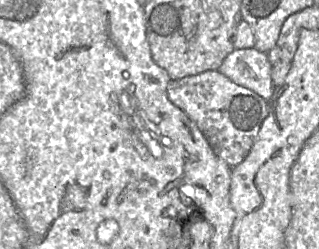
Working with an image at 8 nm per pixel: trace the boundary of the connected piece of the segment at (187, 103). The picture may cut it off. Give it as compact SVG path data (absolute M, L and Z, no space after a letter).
M218 70L170 80L167 94L169 100L195 122L214 153L229 167L236 167L244 161L269 112L268 101L234 83Z

